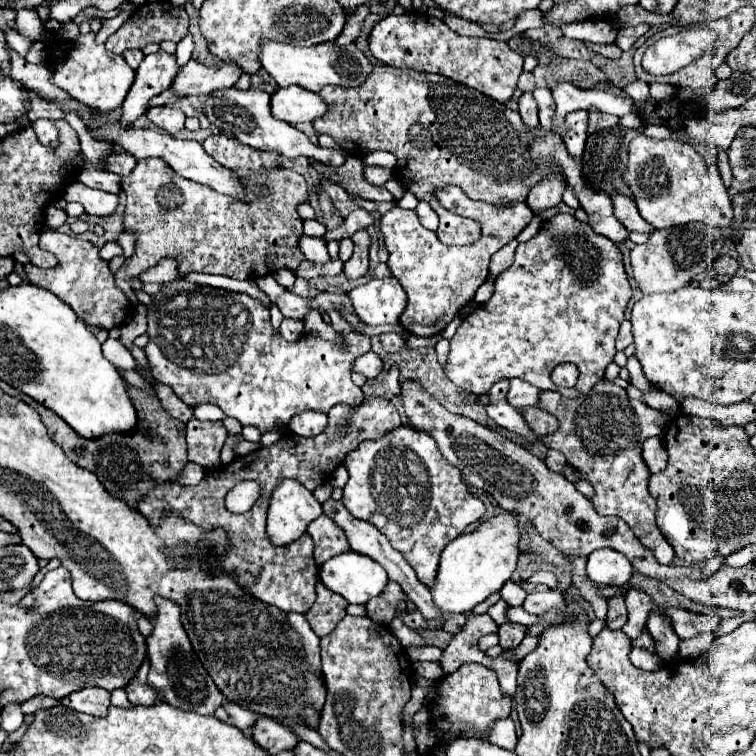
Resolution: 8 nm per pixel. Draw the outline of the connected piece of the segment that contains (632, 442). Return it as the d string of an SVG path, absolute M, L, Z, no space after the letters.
M607 379L577 399L567 399L555 391L543 391L537 407L555 415L559 421L559 429L553 435L543 437L543 445L561 451L569 465L587 475L587 481L595 489L595 497L591 499L595 511L599 515L621 517L635 537L653 551L657 563L669 565L675 555L673 547L655 525L655 499L647 489L651 473L641 457L641 449L645 439L665 431L671 417L643 405L641 401L629 399L625 389Z

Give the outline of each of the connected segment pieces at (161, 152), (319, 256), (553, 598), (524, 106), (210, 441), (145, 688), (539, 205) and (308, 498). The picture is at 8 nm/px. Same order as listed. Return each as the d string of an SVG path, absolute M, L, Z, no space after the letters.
M111 123L111 125L103 125L99 129L99 133L103 133L105 137L109 137L113 143L125 147L129 153L135 155L137 162L141 159L147 159L147 157L159 157L163 161L167 161L167 165L181 177L185 179L191 179L195 183L203 183L203 185L209 185L211 189L215 189L217 193L223 193L223 195L231 195L233 199L239 199L239 201L247 201L247 195L245 195L245 189L241 187L237 175L233 171L229 171L227 167L223 167L221 163L217 163L215 159L211 159L211 155L207 155L201 147L201 143L197 141L179 141L179 139L173 139L171 135L163 135L163 133L157 133L157 131L151 131L151 129L121 129L119 123Z
M301 235L299 239L299 249L305 253L305 257L313 263L327 263L329 253L327 253L327 243L323 237L309 237Z
M541 591L541 593L529 593L527 599L523 601L521 605L527 613L531 615L543 615L547 613L547 609L555 609L559 613L565 611L565 605L563 605L563 599L561 599L561 593L559 591Z
M525 91L519 99L519 113L523 117L523 121L529 125L529 127L537 127L539 121L537 121L537 103L533 99L533 91Z
M191 419L187 423L187 457L189 461L201 465L205 471L221 467L221 447L229 437L225 425L221 421L209 423Z
M149 659L143 661L143 667L139 667L135 679L131 679L131 683L127 683L125 687L125 693L133 705L155 705L157 703L155 691L147 685L147 671L149 671Z
M553 169L551 177L545 179L543 183L535 185L531 189L531 195L527 197L527 207L539 215L541 211L549 209L549 207L555 207L561 203L561 195L565 191L565 181L563 181L563 175L559 169Z
M285 479L279 483L279 487L273 491L269 501L269 513L267 513L267 535L273 545L285 547L293 541L297 541L309 527L311 521L315 521L323 513L321 503L313 497L311 491L307 491L299 481Z

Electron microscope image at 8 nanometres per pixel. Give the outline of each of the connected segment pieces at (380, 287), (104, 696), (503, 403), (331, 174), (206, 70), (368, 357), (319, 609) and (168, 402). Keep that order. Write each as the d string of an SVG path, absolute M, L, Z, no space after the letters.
M371 279L349 293L359 319L367 325L395 325L405 311L407 295L395 279Z
M87 687L83 691L75 691L71 695L67 695L61 705L79 711L79 713L89 713L95 717L103 717L107 715L107 709L111 705L111 693L103 691L99 687Z
M501 379L499 383L495 383L495 387L491 387L491 393L489 393L489 405L485 407L487 409L487 415L497 423L501 425L503 429L511 431L511 433L517 433L525 439L531 439L531 443L539 441L539 435L535 435L527 421L521 417L521 413L517 409L513 409L509 403L507 403L507 391L509 391L509 379Z
M347 157L347 161L337 169L331 167L331 165L325 165L317 159L309 159L309 165L313 165L323 177L327 177L333 183L341 185L353 197L367 199L367 201L395 201L395 197L387 189L375 187L375 185L367 183L367 179L363 179L361 159Z
M189 61L183 71L177 73L171 89L189 97L205 93L209 95L215 89L227 89L237 83L243 71L235 67L235 63L217 63L217 65L201 65L197 61Z
M373 351L361 355L361 357L353 363L353 371L365 375L367 379L375 379L375 377L381 373L381 369L383 369L381 357L379 357L377 353L373 353Z
M317 579L317 601L311 605L311 609L305 613L305 619L309 621L311 629L319 635L319 637L325 637L327 633L331 633L337 623L347 615L345 609L347 609L347 601L333 593L333 591L327 591L321 583L321 579Z
M155 383L155 391L157 391L157 397L161 399L163 407L165 407L175 419L187 423L187 421L193 417L193 409L187 407L187 405L171 391L171 387L161 385L161 383Z

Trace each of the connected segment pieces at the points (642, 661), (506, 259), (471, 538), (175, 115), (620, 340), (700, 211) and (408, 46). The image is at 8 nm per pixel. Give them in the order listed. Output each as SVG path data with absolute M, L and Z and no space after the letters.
M635 649L631 651L631 663L637 667L637 669L643 669L643 671L657 671L659 667L663 667L663 661L649 653L649 651L643 651L643 649Z
M509 241L503 249L499 249L493 257L491 257L491 267L489 267L489 279L493 281L501 271L505 271L511 263L513 263L513 255L515 255L515 247L517 241Z
M501 511L499 515L481 521L473 533L463 533L453 539L441 555L439 573L435 585L431 587L431 595L443 615L467 613L475 605L483 603L489 595L497 593L515 571L519 539L519 515L509 511Z
M169 105L151 107L151 109L147 111L147 117L149 117L149 121L151 121L155 127L159 127L159 129L171 133L171 135L177 133L177 131L181 131L181 129L183 129L183 123L185 123L183 111L181 111L181 109L175 109L175 107L169 107Z
M625 319L621 323L621 329L619 329L619 337L617 337L617 351L623 351L627 345L633 343L633 335L631 335L631 323Z
M647 135L635 137L629 143L629 161L623 171L623 181L631 187L639 215L655 229L669 229L693 221L727 229L733 221L733 207L719 171L709 167L687 143L651 139Z
M403 13L381 19L371 31L369 49L373 57L385 65L413 69L419 73L439 73L473 87L499 103L507 103L511 99L523 71L523 57L509 49L507 43L489 37L461 37L441 19L427 13Z

